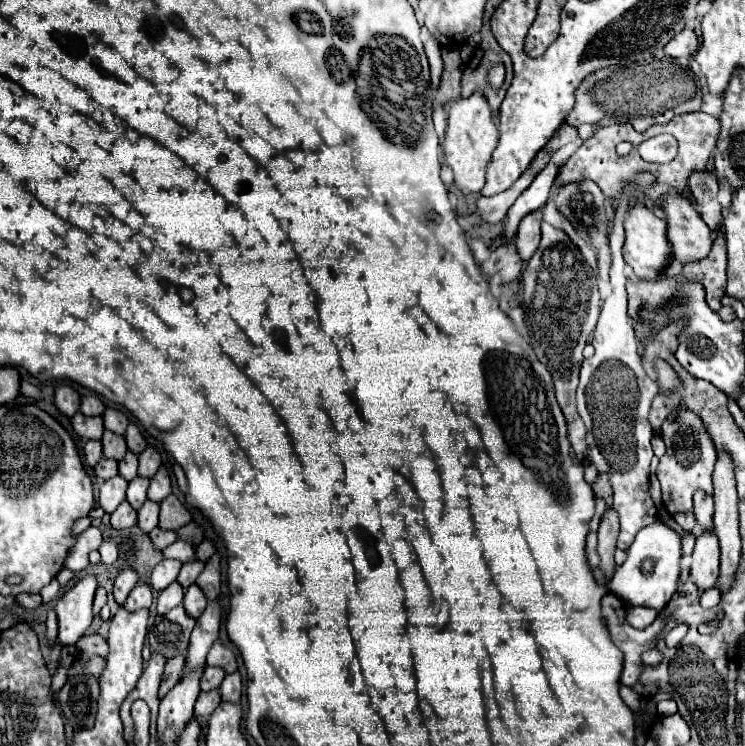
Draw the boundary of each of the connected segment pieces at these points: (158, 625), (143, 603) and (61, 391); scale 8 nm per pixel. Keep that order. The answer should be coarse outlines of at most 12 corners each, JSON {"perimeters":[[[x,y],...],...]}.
{"perimeters":[[[183,606],[155,616],[149,628],[151,652],[183,654],[195,620]],[[139,582],[125,600],[127,610],[151,606],[151,588]],[[61,384],[55,390],[55,406],[73,416],[79,410],[79,392]]]}

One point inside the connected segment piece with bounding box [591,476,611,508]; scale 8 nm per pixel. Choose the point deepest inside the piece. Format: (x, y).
(601, 488)

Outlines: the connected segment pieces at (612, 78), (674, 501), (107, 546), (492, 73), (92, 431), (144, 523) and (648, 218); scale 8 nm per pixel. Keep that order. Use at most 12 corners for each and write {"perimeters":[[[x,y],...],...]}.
{"perimeters":[[[673,60],[605,68],[575,90],[571,126],[637,132],[699,112],[695,76]],[[679,410],[661,428],[657,476],[669,514],[713,494],[717,452],[699,416]],[[105,540],[99,548],[103,564],[119,558],[113,540]],[[499,63],[489,70],[489,86],[505,82],[505,67]],[[101,416],[71,418],[73,430],[81,438],[97,438],[105,432]],[[147,500],[137,526],[151,532],[159,526],[159,502]],[[637,202],[625,216],[623,258],[643,280],[671,256],[667,224]]]}

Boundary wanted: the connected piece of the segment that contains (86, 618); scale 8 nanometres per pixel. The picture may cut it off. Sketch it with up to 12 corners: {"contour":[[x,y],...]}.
{"contour":[[97,578],[75,582],[55,604],[59,642],[91,626]]}

